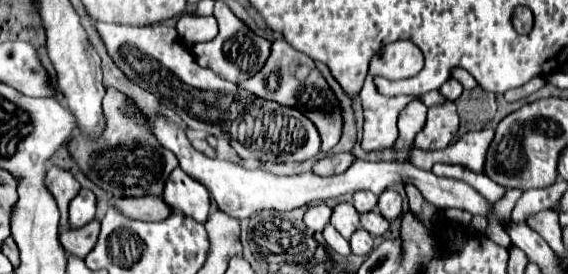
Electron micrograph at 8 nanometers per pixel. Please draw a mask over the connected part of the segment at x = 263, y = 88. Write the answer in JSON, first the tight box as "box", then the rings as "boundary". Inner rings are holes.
{"box":[238,40,342,152],"boundary":[[[274,40],[272,42],[272,54],[266,62],[266,66],[254,74],[254,78],[248,78],[246,82],[238,82],[244,90],[250,90],[250,94],[266,100],[274,100],[284,106],[294,106],[296,110],[304,112],[314,126],[320,132],[322,138],[322,152],[330,152],[336,142],[340,140],[340,130],[342,130],[342,116],[340,108],[336,104],[336,98],[332,90],[328,88],[326,80],[318,72],[316,64],[302,52],[294,50],[286,40]]]}

